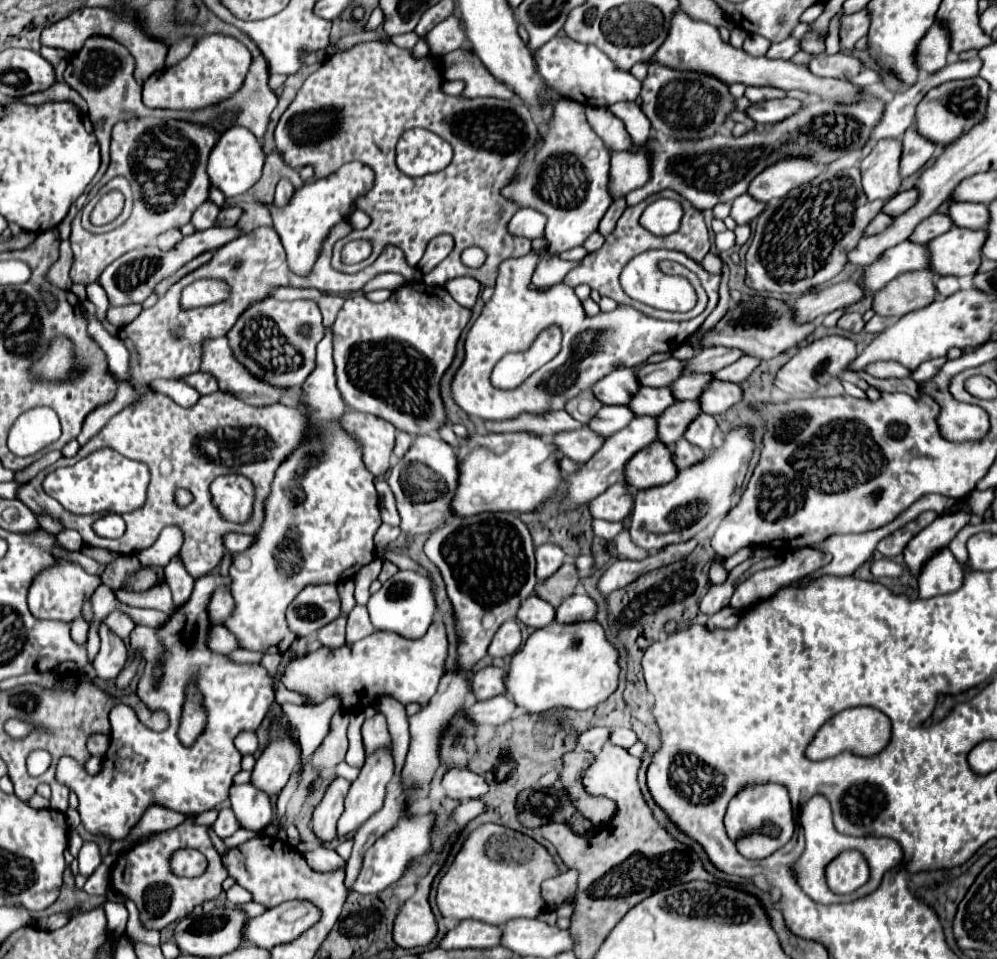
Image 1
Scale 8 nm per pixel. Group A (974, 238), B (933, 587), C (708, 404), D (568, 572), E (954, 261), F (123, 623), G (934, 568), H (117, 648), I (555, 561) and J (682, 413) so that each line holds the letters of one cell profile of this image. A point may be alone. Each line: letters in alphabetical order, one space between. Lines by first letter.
A E
B G
C
D
F
H
I
J

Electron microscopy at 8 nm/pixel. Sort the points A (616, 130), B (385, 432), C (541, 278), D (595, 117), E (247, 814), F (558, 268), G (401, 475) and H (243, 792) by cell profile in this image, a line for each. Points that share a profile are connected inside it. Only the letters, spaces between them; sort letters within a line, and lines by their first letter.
A D
B
C F
E H
G

